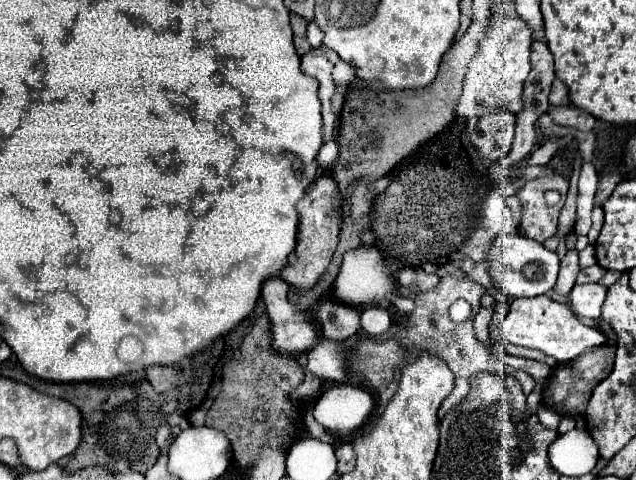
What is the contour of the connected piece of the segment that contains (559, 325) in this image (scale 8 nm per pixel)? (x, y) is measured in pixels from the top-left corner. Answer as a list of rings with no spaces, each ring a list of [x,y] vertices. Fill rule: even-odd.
[[[538,295],[536,299],[514,299],[508,315],[500,321],[502,339],[514,345],[536,347],[546,355],[552,355],[558,363],[568,363],[574,357],[582,355],[592,347],[600,347],[606,343],[602,331],[580,323],[568,305],[552,301],[548,295]]]

